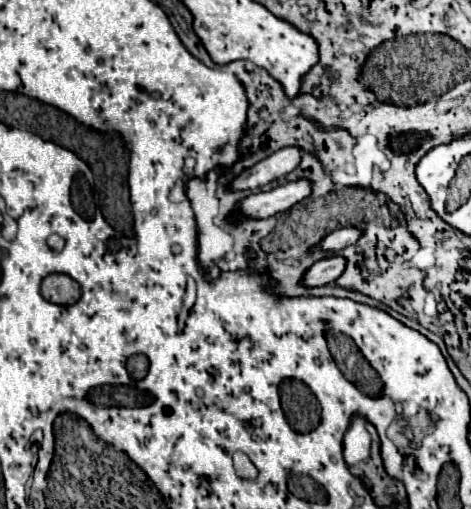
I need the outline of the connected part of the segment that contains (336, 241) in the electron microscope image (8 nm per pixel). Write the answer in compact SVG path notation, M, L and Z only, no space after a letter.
M348 226L348 228L340 228L336 232L332 232L330 236L326 236L318 248L322 250L328 250L328 252L338 252L350 244L356 244L356 240L362 236L362 230L360 228L354 228L354 226Z

